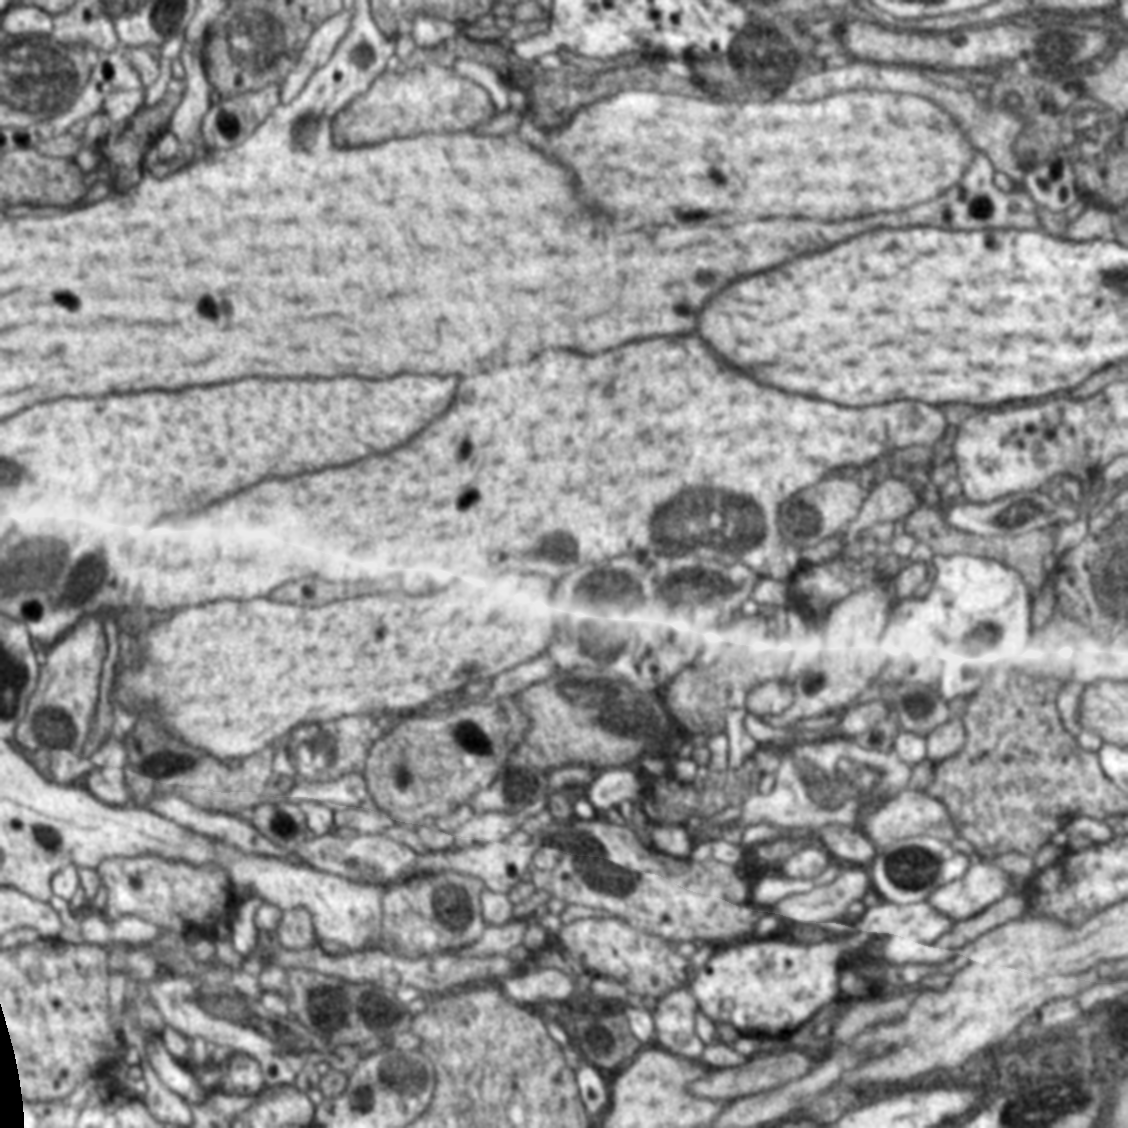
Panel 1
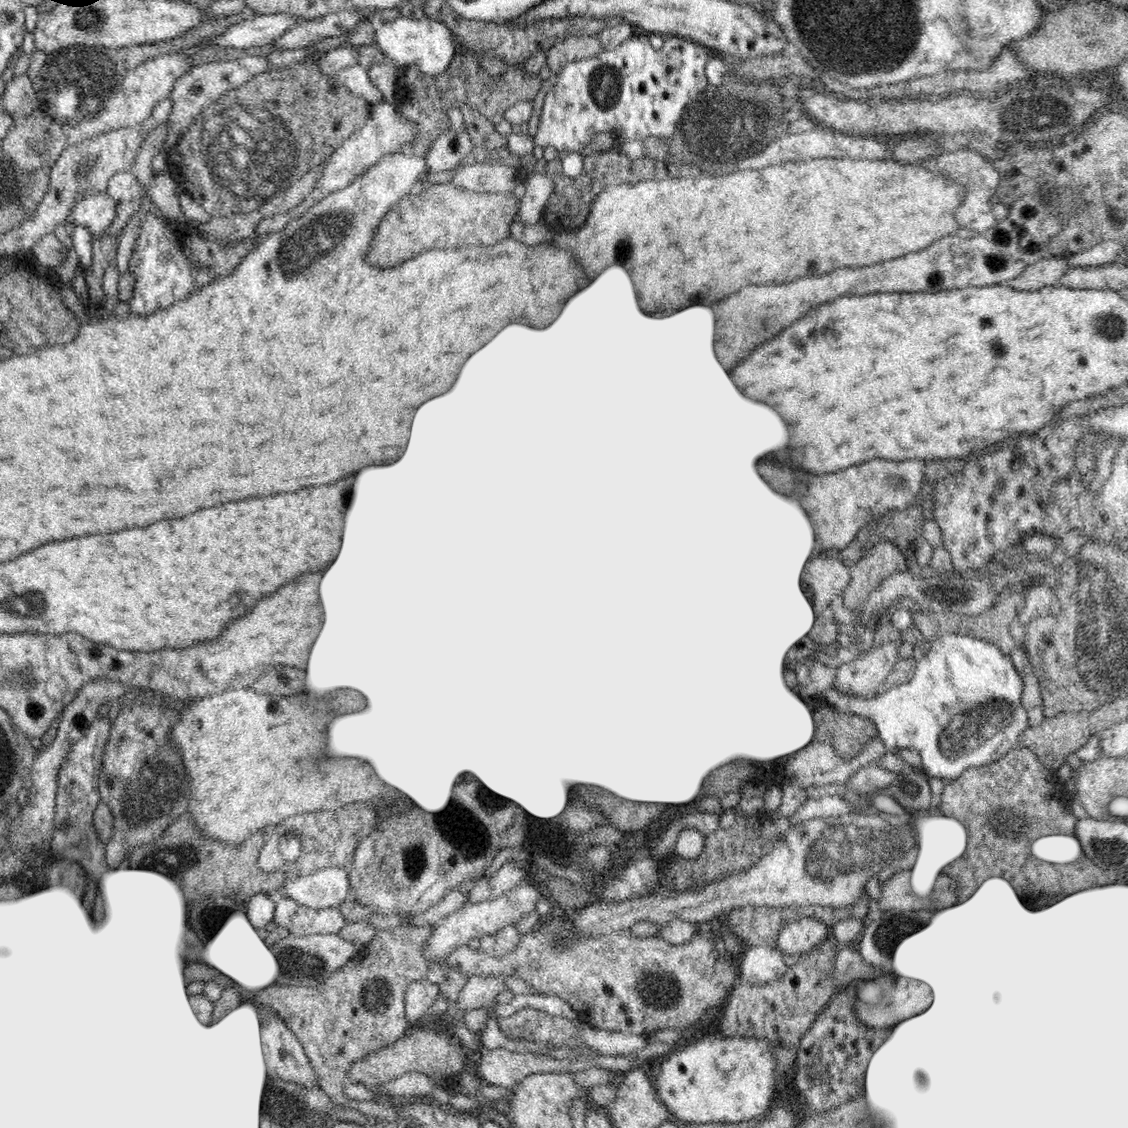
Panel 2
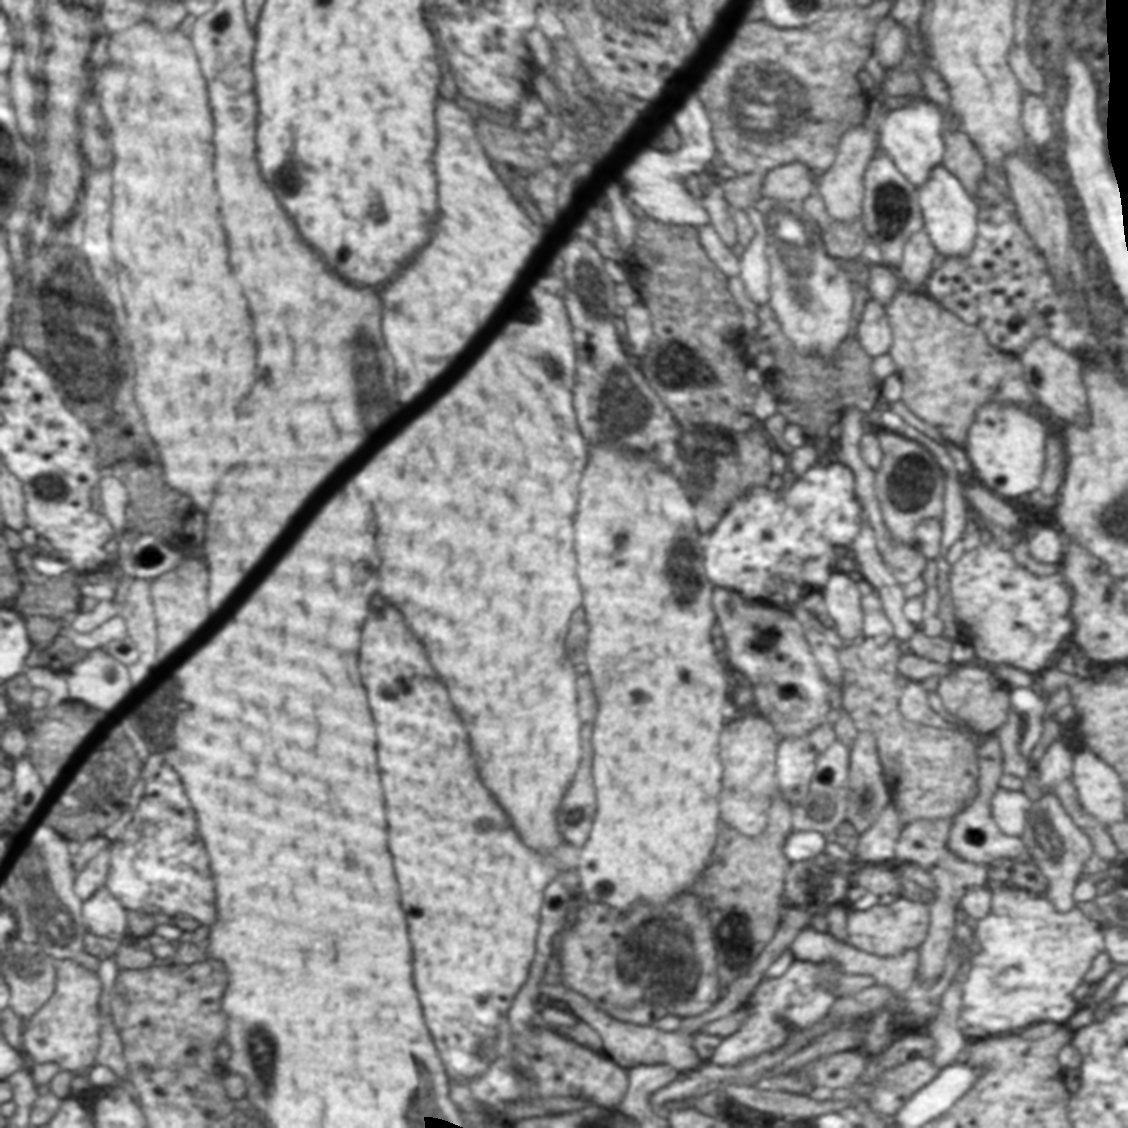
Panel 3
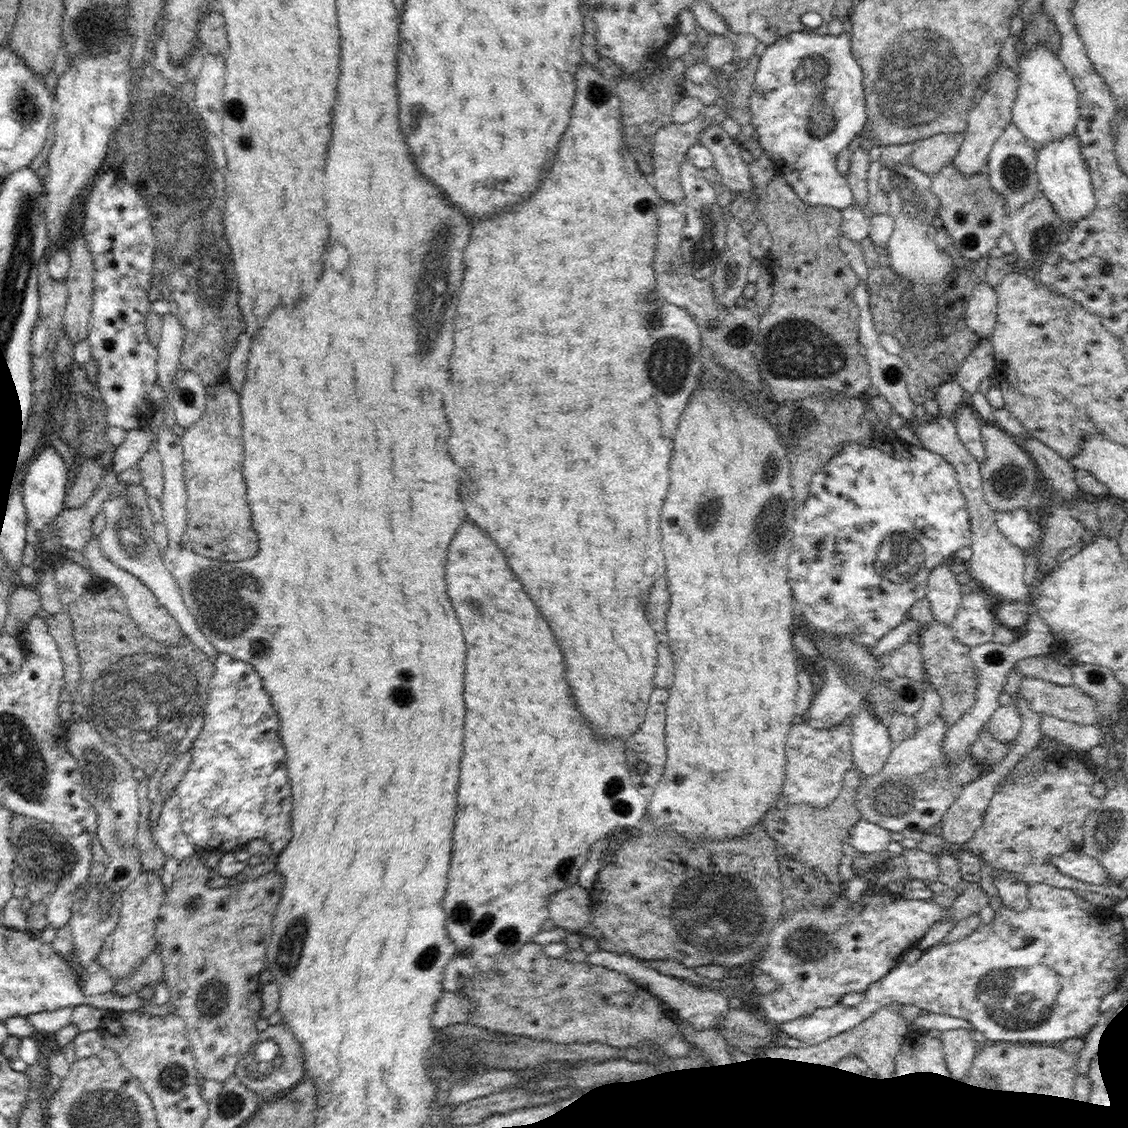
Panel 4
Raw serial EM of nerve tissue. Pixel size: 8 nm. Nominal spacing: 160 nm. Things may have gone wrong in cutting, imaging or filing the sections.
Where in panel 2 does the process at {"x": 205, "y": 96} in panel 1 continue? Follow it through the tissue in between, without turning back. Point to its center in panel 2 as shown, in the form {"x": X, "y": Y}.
{"x": 169, "y": 261}

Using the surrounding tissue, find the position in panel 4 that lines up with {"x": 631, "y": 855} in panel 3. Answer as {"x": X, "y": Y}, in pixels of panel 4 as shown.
{"x": 695, "y": 819}

